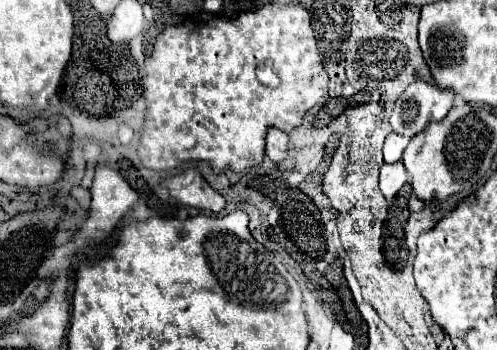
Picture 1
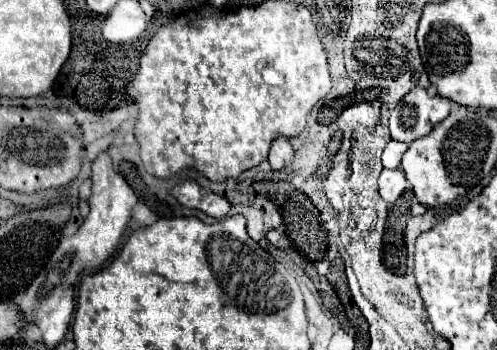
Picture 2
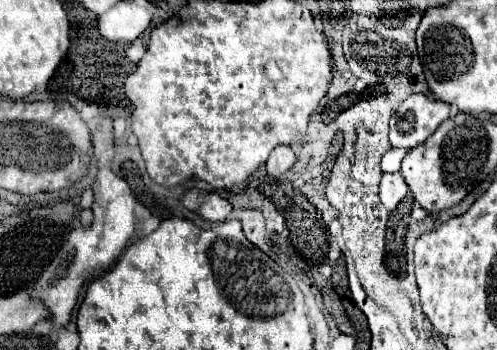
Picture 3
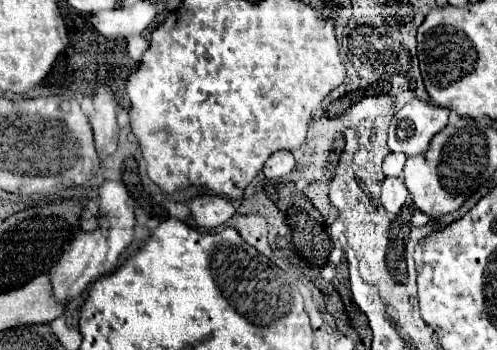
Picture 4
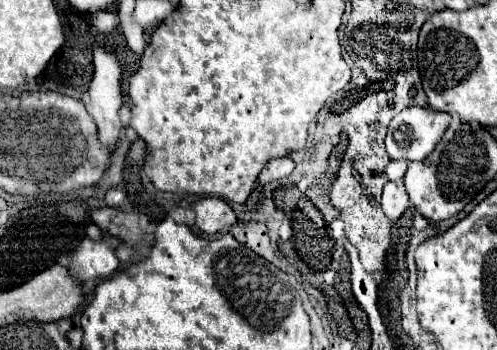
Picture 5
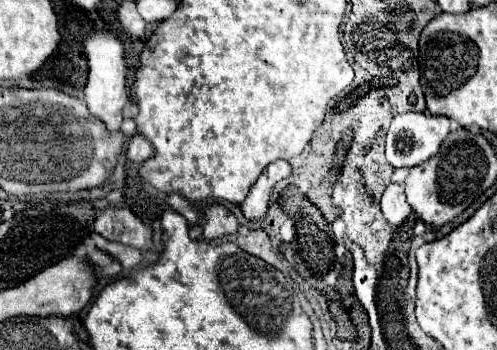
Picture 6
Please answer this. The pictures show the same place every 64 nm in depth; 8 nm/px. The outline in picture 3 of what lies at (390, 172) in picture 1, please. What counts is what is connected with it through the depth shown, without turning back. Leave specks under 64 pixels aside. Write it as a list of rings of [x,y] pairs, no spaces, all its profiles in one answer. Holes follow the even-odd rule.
[[[400,172],[394,174],[382,174],[380,180],[380,200],[388,210],[394,210],[398,206],[398,202],[408,194],[408,184],[402,178]]]

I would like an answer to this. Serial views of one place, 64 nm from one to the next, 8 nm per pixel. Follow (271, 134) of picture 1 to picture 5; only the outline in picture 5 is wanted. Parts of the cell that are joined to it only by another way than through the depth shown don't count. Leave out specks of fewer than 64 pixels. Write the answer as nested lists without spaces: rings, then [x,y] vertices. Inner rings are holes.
[[[272,158],[270,162],[266,162],[266,166],[260,172],[260,184],[284,178],[292,170],[294,170],[294,160],[292,158]]]

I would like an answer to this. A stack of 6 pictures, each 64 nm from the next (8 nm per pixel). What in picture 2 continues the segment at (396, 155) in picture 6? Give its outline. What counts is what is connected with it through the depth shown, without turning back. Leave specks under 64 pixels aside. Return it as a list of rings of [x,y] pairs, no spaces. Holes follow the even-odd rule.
[[[412,88],[390,114],[390,134],[394,140],[412,142],[426,136],[436,122],[442,122],[450,110],[452,100],[430,94],[426,88]]]

